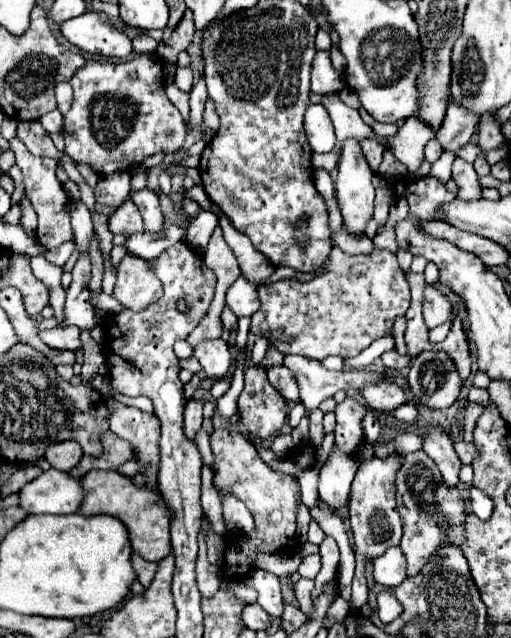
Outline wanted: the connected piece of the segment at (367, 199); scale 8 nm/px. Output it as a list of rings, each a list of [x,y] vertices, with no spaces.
[[[346,139],[342,145],[342,157],[338,163],[338,181],[336,181],[336,199],[338,207],[344,217],[344,225],[350,231],[364,231],[366,223],[372,219],[374,211],[374,185],[372,185],[372,175],[374,171],[366,163],[366,157],[362,153],[360,141]]]

